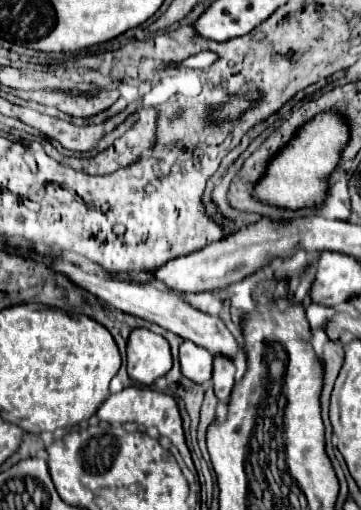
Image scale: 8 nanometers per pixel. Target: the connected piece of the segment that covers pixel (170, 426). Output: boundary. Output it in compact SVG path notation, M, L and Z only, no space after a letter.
M125 387L123 391L119 391L115 395L109 395L101 403L101 407L97 409L97 417L99 417L99 421L105 421L105 423L139 423L139 425L145 425L145 427L157 427L157 431L163 437L169 437L171 445L179 449L179 453L181 453L183 461L187 463L187 467L191 471L195 471L193 461L191 461L191 453L189 453L186 445L185 435L183 435L183 427L181 427L181 415L179 415L177 403L175 403L175 399L171 395L153 391L153 389Z

